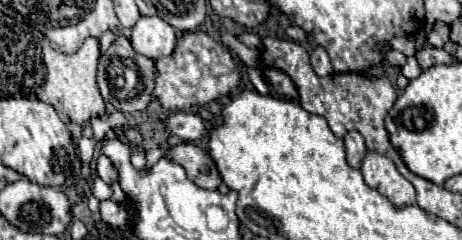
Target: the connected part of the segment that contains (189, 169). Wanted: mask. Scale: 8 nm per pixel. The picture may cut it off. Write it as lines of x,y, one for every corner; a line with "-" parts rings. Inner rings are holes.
190,142
172,146
166,152
166,158
180,164
186,170
188,178
200,188
216,190
222,182
220,174
216,172
216,164
212,164
212,158
204,150
200,150
198,146
190,144

